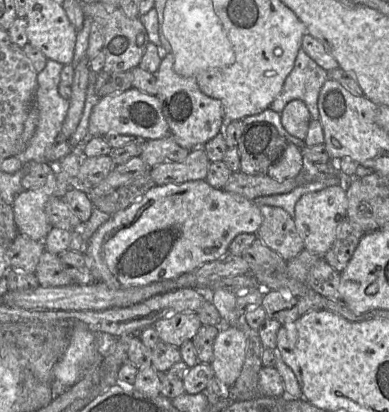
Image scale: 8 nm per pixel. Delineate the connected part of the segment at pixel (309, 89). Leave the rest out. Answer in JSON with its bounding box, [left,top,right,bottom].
[269,49,327,120]

